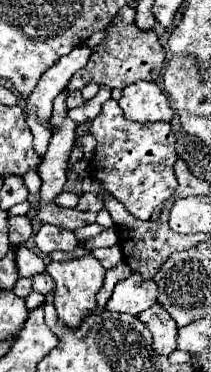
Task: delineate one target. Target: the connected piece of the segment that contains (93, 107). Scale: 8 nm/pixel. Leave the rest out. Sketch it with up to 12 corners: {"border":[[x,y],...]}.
{"border":[[100,87],[98,95],[70,109],[74,123],[92,121],[104,101],[110,99],[110,89]]}

